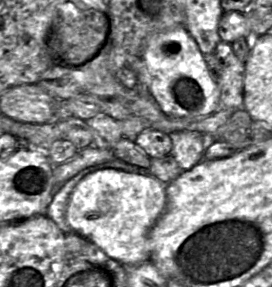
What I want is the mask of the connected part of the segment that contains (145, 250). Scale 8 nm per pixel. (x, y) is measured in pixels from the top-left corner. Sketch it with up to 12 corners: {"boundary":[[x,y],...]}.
{"boundary":[[99,169],[74,188],[71,231],[122,265],[149,260],[166,184]]}

